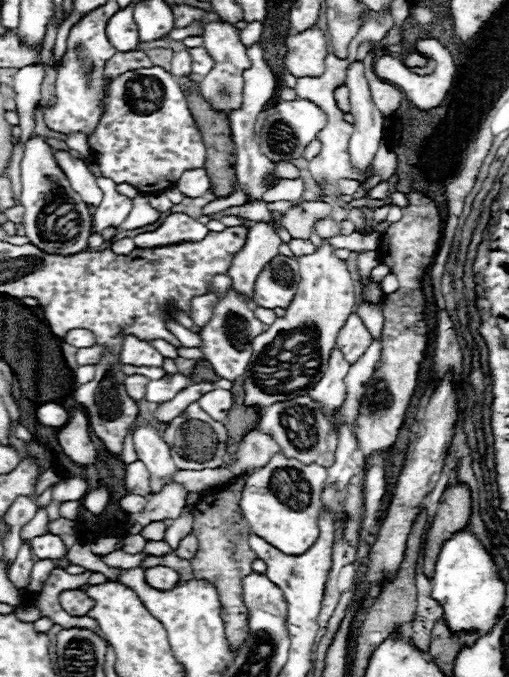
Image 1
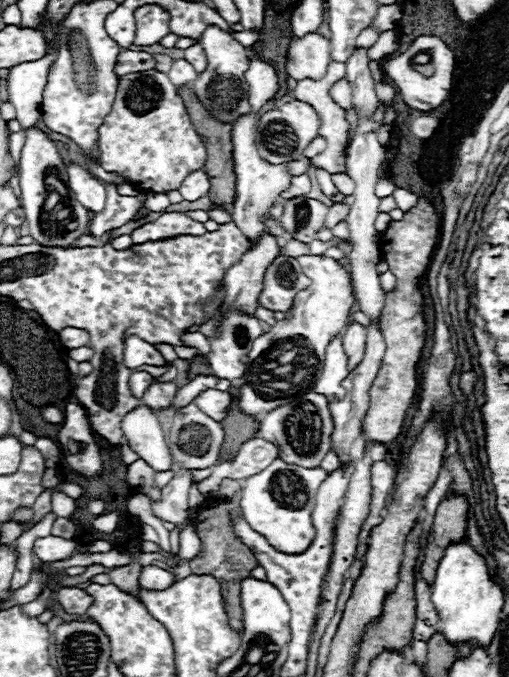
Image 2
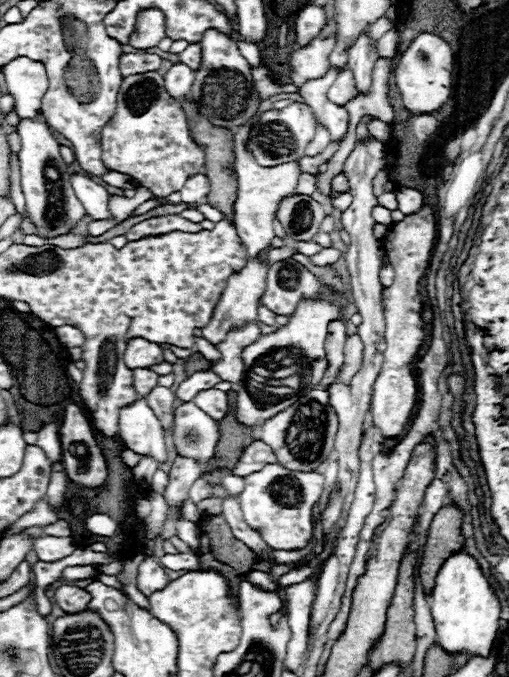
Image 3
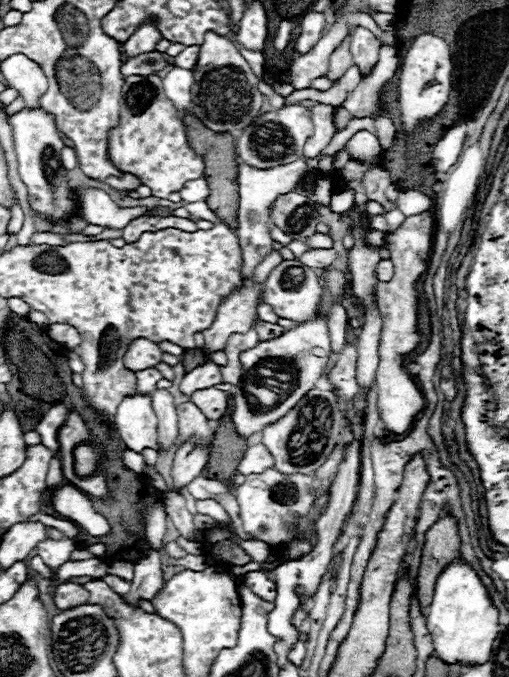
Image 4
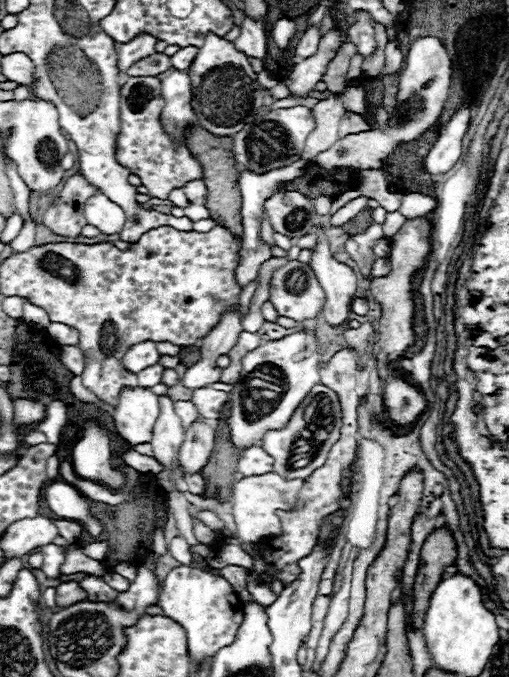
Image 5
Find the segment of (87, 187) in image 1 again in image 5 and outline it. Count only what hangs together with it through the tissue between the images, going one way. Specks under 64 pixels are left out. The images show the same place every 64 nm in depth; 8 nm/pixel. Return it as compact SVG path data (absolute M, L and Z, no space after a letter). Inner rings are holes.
M102 192L86 200L84 216L86 216L86 222L96 226L102 234L116 234L124 228L124 222L126 222L124 210Z

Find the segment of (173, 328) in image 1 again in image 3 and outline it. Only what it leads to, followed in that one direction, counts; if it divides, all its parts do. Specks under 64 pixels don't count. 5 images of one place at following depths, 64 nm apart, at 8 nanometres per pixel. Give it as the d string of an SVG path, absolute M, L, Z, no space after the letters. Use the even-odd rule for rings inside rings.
M194 338L194 344L196 344L196 352L200 352L206 360L218 360L220 358L220 352L216 352L214 344L210 344L208 340Z

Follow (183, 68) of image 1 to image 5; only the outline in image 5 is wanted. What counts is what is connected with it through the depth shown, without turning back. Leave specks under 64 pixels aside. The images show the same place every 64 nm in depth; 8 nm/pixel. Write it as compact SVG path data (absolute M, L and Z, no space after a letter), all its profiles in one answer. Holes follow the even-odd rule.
M174 70L162 80L162 96L166 100L164 108L164 128L168 134L180 138L184 128L196 124L196 114L192 110L192 82L188 72Z

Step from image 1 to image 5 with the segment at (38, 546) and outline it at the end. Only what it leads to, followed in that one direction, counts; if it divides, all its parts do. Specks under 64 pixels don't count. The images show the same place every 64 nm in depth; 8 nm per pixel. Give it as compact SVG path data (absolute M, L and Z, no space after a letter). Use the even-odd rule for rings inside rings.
M46 544L46 546L40 546L40 554L44 556L44 564L42 564L42 572L48 576L48 578L58 578L60 576L60 566L64 564L64 558L66 558L66 550L68 546L56 546L56 544Z

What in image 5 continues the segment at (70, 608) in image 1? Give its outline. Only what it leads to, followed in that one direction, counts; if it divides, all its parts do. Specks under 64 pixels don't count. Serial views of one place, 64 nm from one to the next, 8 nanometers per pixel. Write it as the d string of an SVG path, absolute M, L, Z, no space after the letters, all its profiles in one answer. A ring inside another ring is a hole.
M62 582L60 586L56 586L56 604L58 604L58 608L72 606L72 604L82 602L86 598L88 598L88 594L78 582Z

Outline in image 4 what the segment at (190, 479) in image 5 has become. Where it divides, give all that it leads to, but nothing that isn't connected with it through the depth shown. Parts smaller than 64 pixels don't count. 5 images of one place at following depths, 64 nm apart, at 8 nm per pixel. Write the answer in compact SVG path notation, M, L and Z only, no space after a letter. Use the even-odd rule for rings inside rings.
M198 476L196 480L192 480L192 484L188 484L188 492L190 492L196 500L206 500L206 498L218 500L224 510L230 514L237 535L243 540L255 540L242 530L242 523L238 518L239 506L237 500L234 498L234 492L232 492L224 482L220 482L220 480L208 480L208 478Z

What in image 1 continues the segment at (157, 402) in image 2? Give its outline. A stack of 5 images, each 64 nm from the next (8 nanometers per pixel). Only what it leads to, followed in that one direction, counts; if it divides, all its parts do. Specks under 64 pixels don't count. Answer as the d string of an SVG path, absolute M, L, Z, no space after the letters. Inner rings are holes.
M176 372L176 374L166 374L160 380L150 380L146 384L146 400L148 402L164 402L164 400L172 400L172 396L176 396L176 392L188 388L188 384L192 384L192 378Z

